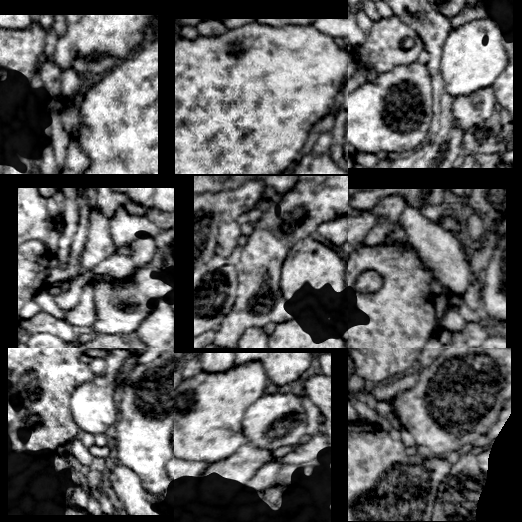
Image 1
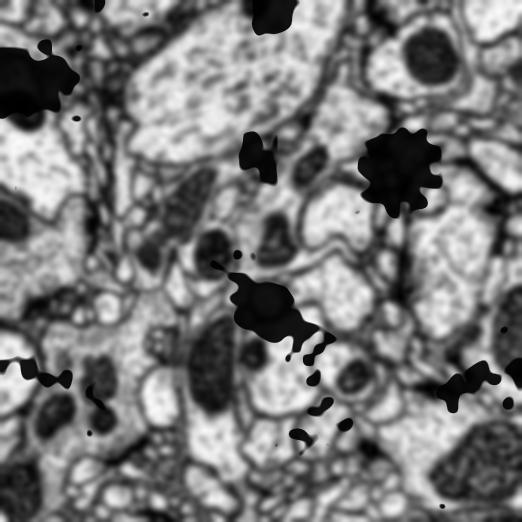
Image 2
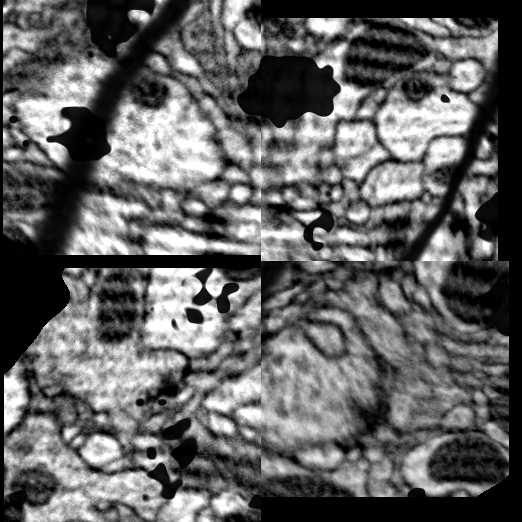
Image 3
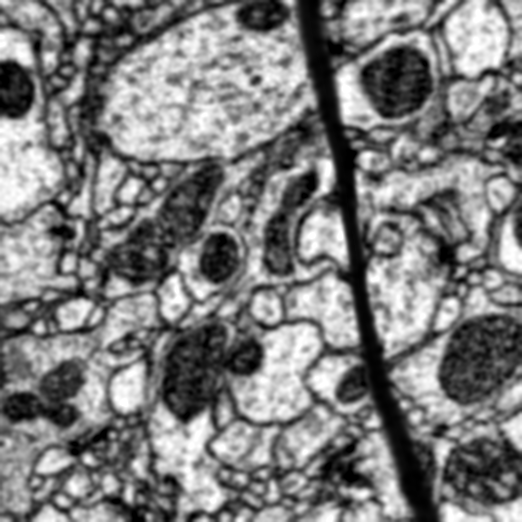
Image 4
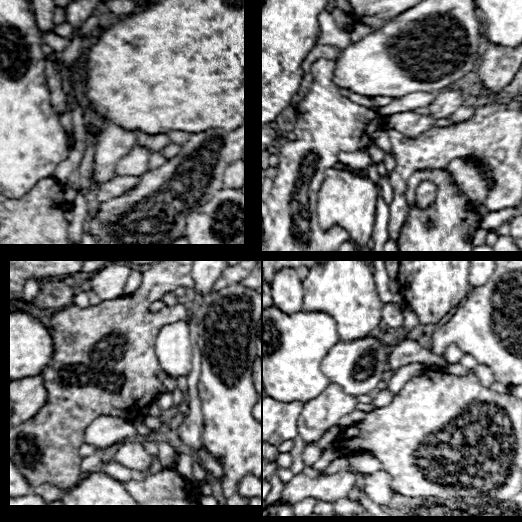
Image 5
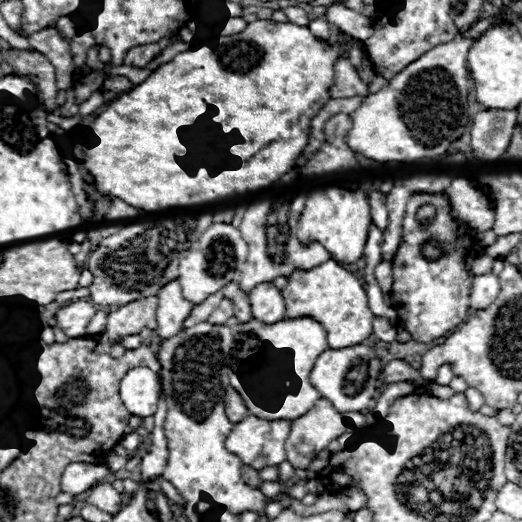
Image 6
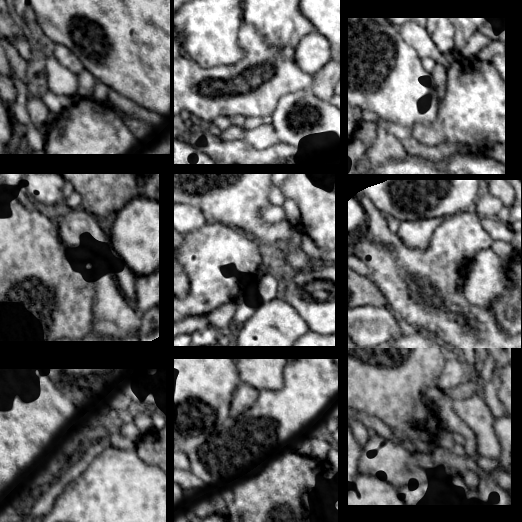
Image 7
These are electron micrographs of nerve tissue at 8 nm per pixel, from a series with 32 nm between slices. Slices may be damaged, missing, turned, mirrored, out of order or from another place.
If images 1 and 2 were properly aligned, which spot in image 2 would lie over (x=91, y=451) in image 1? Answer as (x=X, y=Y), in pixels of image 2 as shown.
(x=164, y=454)

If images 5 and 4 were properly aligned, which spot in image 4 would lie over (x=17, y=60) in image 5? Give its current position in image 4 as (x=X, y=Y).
(x=19, y=97)

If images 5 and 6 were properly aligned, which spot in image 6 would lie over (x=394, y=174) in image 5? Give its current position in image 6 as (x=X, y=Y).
(x=390, y=194)

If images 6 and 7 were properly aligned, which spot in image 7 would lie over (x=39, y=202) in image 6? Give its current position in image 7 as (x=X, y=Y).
(x=115, y=493)

